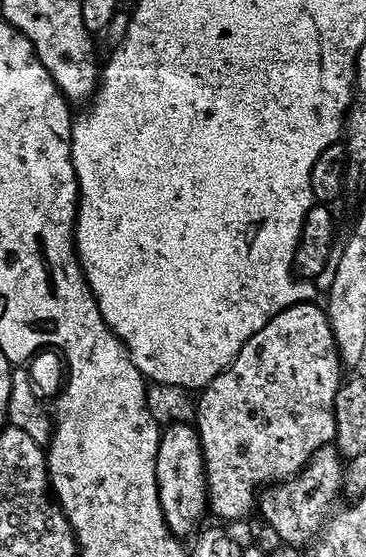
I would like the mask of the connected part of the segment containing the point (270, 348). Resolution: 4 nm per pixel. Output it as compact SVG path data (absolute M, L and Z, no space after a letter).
M315 301L298 303L274 315L261 329L257 329L257 333L253 333L253 337L249 337L249 341L245 341L245 345L241 345L233 362L198 392L199 403L197 402L197 408L194 410L193 426L199 433L199 447L203 451L203 471L207 475L209 511L219 519L243 519L250 511L254 512L257 507L257 496L264 488L281 483L285 479L291 479L302 467L307 466L313 453L317 453L317 449L321 449L326 443L334 440L334 399L337 397L341 384L341 377L339 377L341 360L326 310L320 304L318 307L317 304L318 302Z

